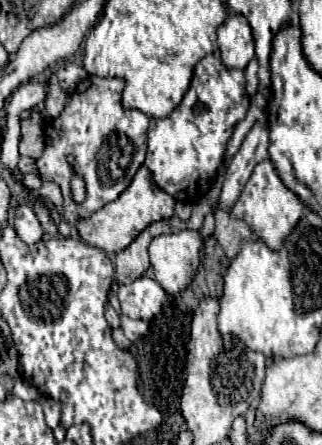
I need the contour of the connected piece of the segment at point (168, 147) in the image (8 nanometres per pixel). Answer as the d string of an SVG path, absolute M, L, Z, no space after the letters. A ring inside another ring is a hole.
M213 53L203 57L195 65L191 85L181 105L167 119L151 119L149 155L145 165L151 169L157 187L181 203L199 201L215 181L227 141L231 139L235 125L245 119L247 109L249 97L245 95L245 73L241 69L225 69Z

